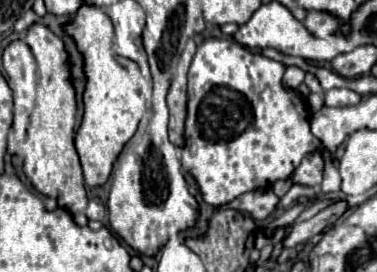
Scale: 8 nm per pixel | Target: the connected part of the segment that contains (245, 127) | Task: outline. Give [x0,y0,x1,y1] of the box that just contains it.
[181,39,341,205]

